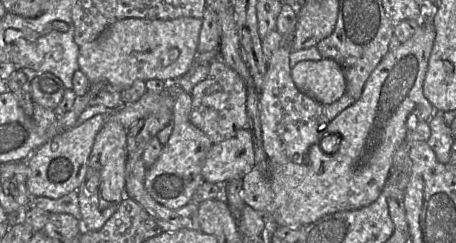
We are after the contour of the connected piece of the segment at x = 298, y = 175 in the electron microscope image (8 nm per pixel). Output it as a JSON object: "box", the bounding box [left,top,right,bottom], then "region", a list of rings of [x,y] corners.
{"box":[241,19,435,227],"region":[[[431,19],[421,20],[417,31],[409,40],[385,54],[367,79],[361,97],[327,124],[327,134],[338,134],[341,137],[337,151],[325,153],[319,143],[315,143],[309,148],[303,163],[269,163],[268,175],[254,167],[241,180],[244,203],[264,216],[271,216],[280,227],[305,227],[326,215],[357,210],[376,201],[389,176],[393,156],[405,142],[409,116],[413,115],[417,122],[426,122],[435,112],[423,95],[423,83],[434,38],[435,30]]]}

